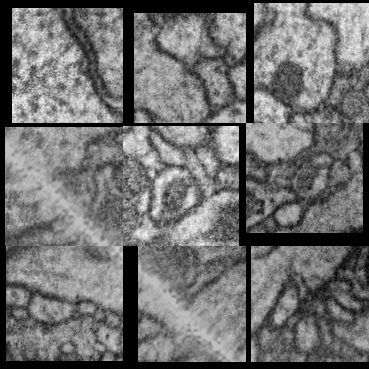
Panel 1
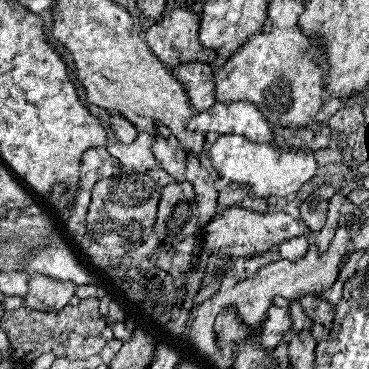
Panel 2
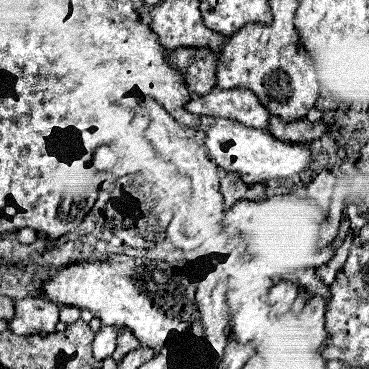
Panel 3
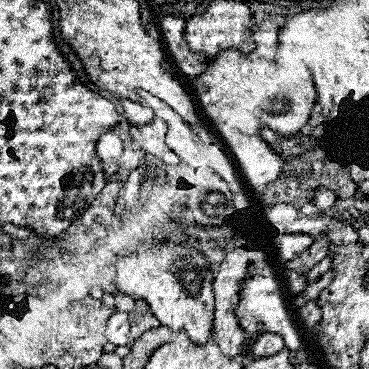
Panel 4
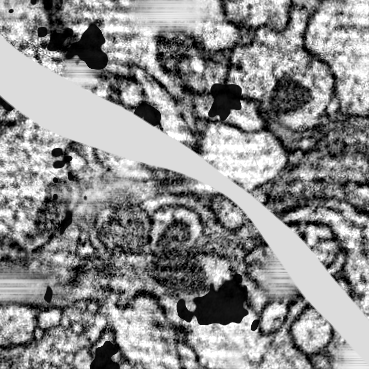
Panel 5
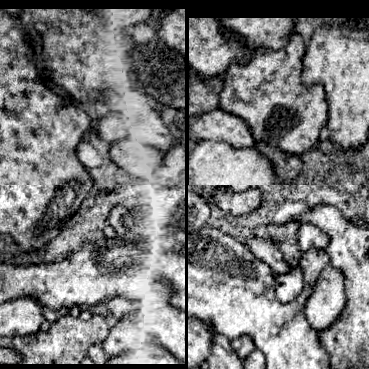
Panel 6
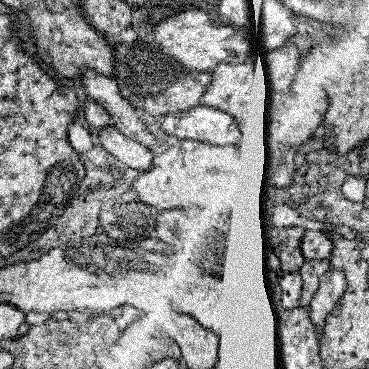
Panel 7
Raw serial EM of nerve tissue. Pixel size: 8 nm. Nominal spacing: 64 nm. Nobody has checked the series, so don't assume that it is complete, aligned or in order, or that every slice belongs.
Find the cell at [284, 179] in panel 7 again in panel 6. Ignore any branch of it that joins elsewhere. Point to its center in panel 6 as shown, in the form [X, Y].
[287, 168]

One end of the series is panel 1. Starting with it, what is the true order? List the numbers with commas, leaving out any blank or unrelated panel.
1, 2, 3, 4, 5, 6, 7

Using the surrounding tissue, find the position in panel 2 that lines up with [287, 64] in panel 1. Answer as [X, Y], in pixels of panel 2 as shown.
[281, 74]

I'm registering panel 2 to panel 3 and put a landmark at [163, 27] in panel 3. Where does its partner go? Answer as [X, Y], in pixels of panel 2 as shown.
[160, 44]

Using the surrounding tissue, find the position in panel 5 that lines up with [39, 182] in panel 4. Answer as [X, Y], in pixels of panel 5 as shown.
[21, 196]

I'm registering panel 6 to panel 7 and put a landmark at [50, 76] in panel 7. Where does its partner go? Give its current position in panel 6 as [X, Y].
[54, 90]

